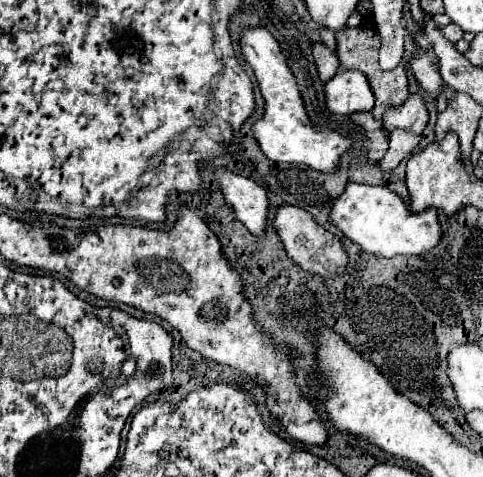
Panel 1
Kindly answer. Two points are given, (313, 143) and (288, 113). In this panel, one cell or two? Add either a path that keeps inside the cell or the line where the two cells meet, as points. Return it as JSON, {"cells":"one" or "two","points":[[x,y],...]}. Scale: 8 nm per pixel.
{"cells":"one","points":[[289,137]]}

